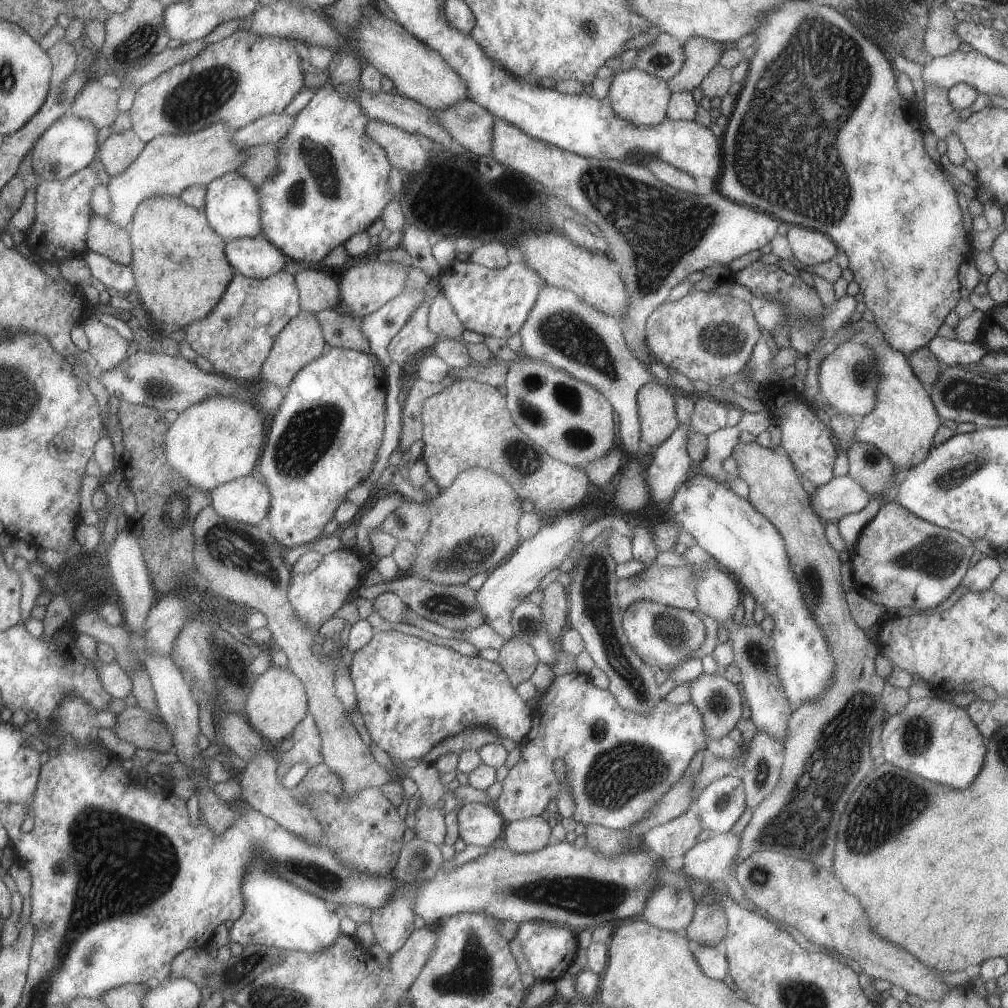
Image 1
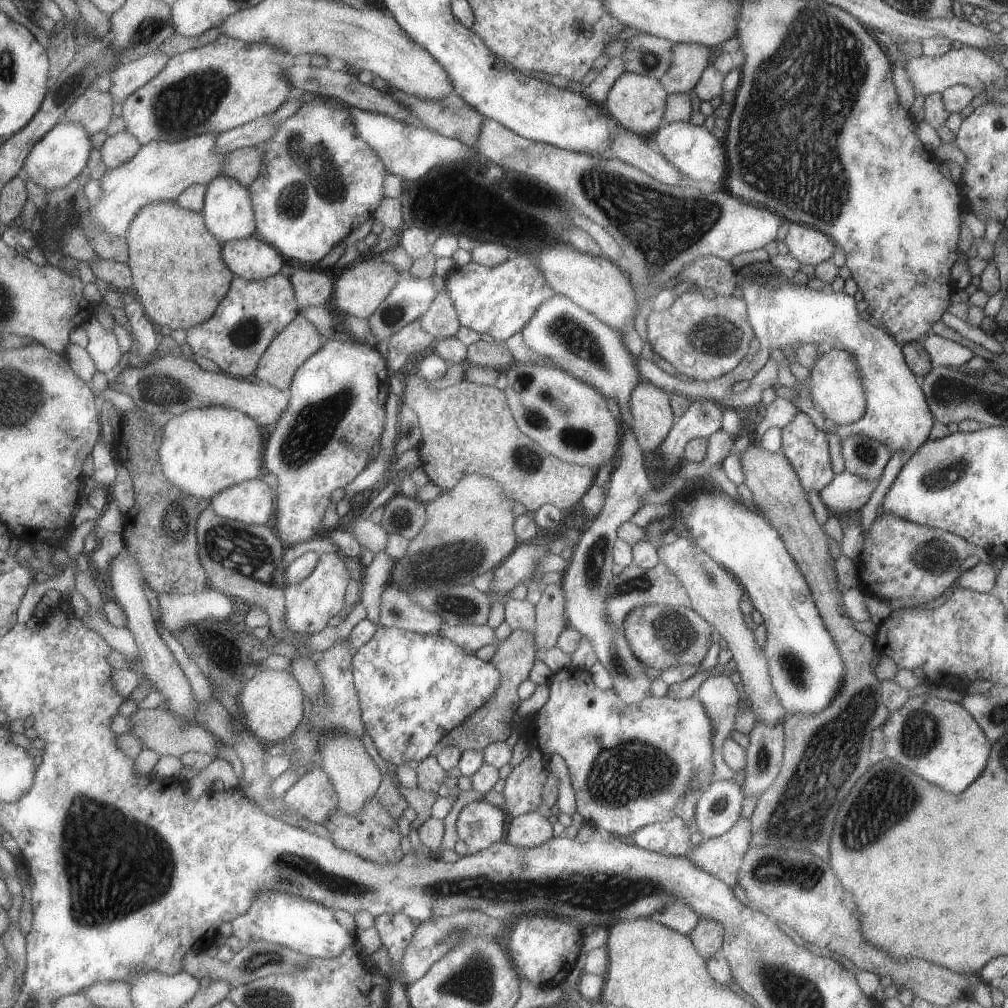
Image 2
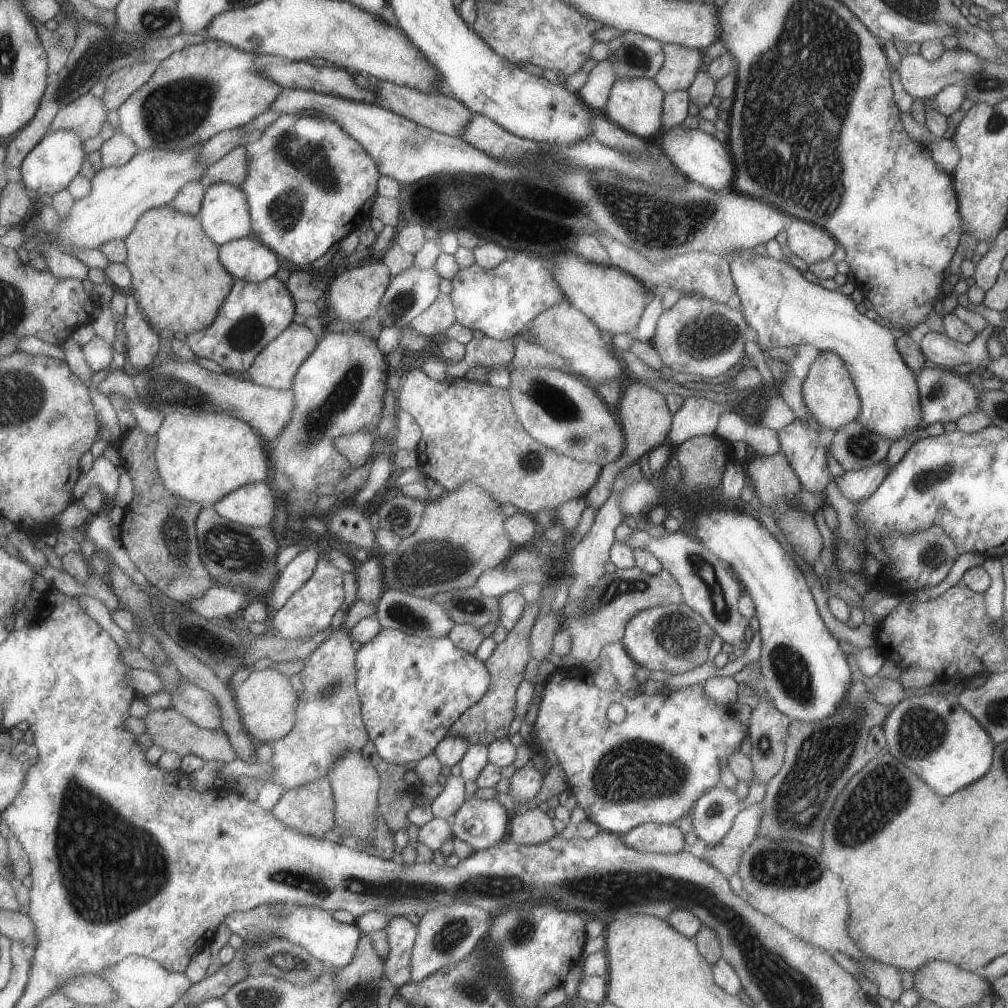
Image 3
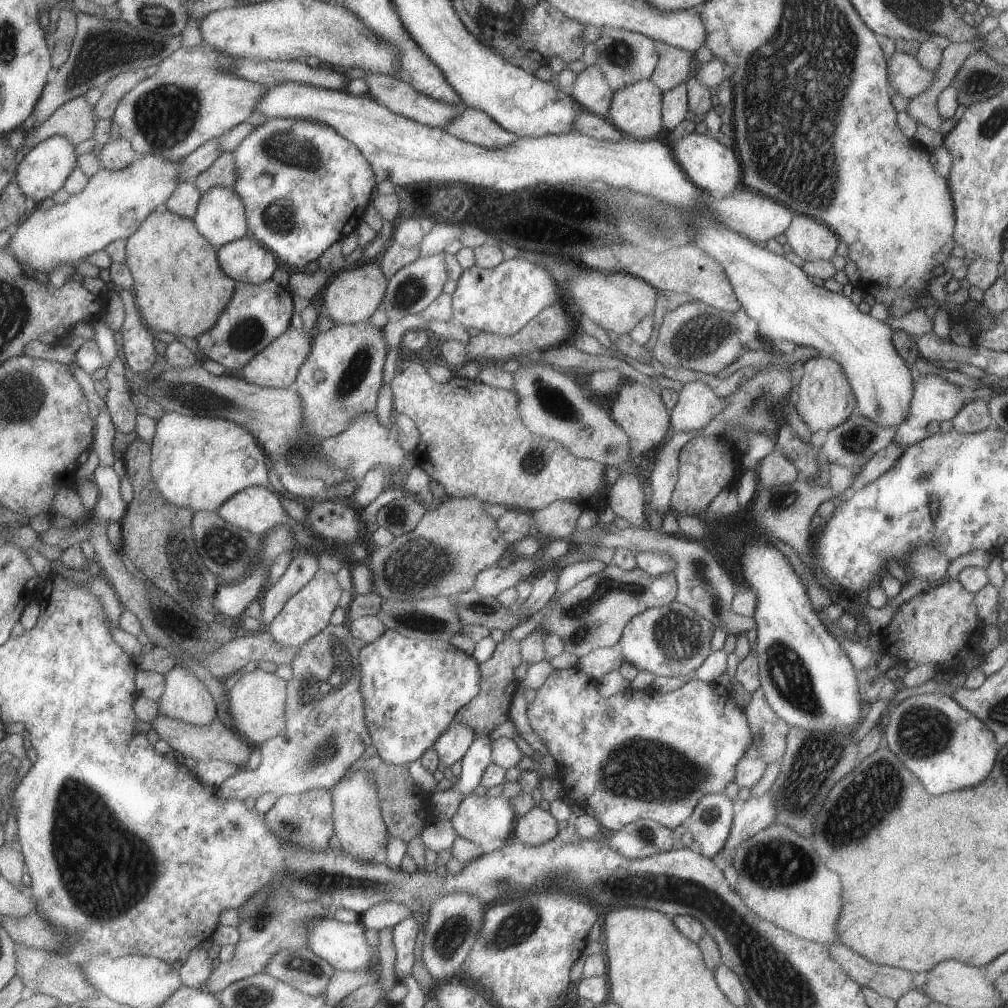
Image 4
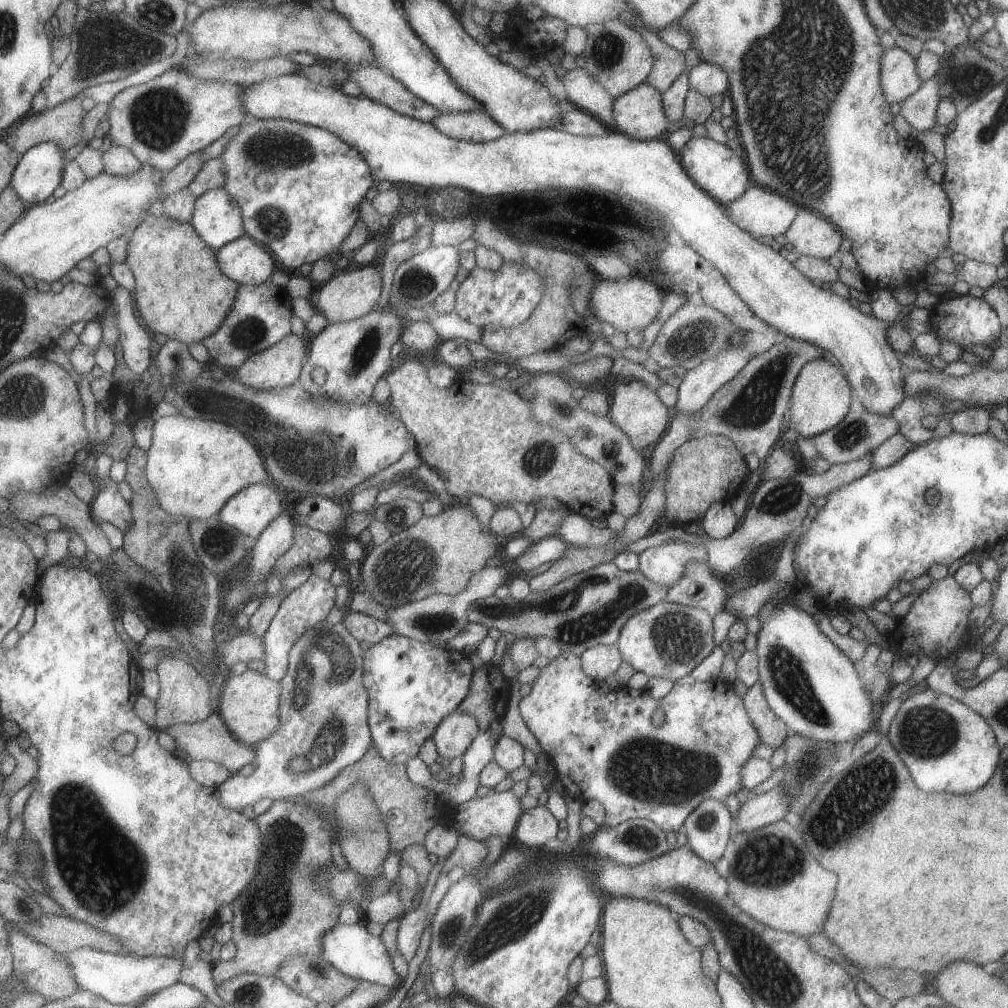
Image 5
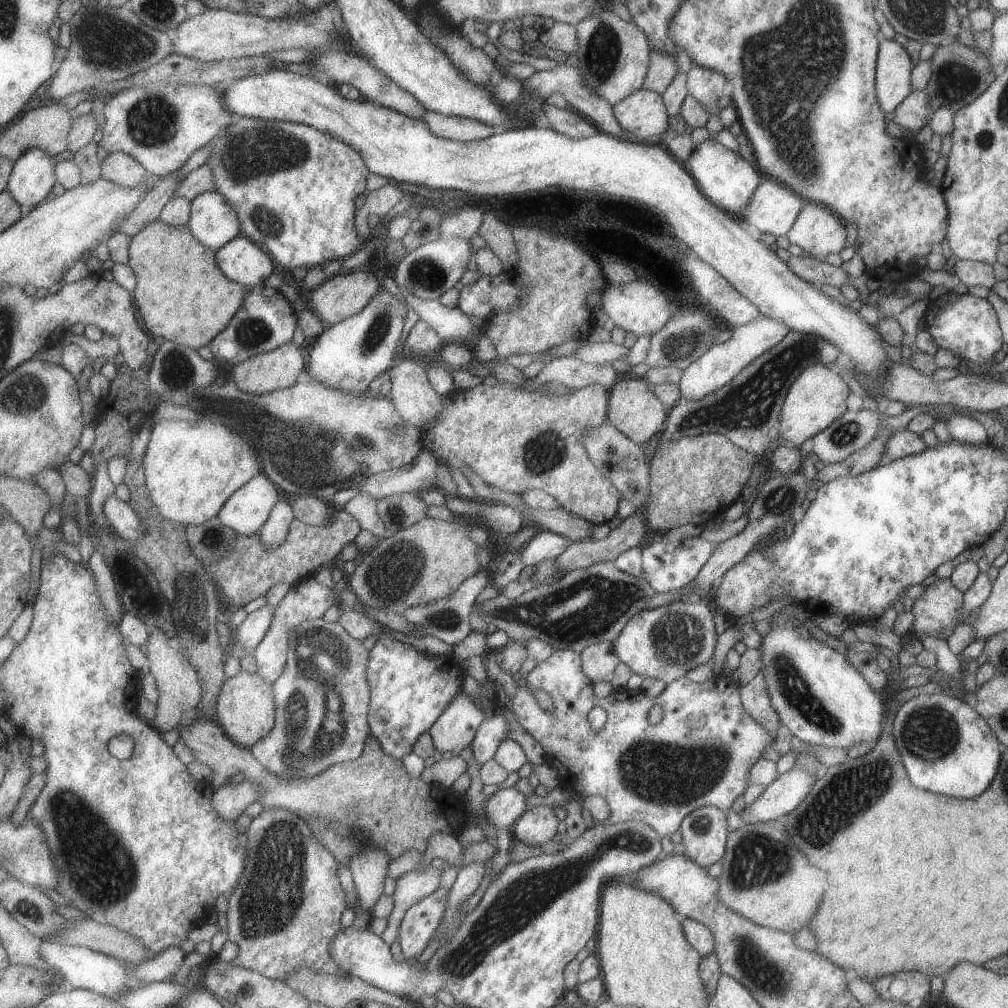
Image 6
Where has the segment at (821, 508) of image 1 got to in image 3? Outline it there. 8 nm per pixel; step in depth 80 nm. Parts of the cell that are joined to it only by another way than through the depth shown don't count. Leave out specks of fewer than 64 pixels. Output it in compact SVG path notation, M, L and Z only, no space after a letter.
M885 458L880 463L858 471L844 471L839 478L835 479L835 484L839 494L857 506L865 499L869 499L873 491L878 489L888 470L889 466Z

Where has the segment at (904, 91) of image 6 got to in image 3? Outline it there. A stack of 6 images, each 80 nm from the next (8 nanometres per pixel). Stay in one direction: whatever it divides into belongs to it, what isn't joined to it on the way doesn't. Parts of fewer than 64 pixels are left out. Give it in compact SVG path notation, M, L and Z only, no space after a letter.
M957 46L954 49L944 50L938 59L932 61L925 60L920 54L903 56L896 70L899 74L903 90L913 99L921 98L924 100L935 97L947 85L963 84L970 76L979 74L982 68L982 58L980 56Z

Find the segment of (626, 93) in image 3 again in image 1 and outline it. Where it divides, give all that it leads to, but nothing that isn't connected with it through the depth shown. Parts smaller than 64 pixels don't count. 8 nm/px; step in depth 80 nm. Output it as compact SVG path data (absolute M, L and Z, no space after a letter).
M637 67L614 73L611 79L606 103L620 119L640 127L659 124L666 118L666 108L670 97L669 87L664 80L651 76Z

